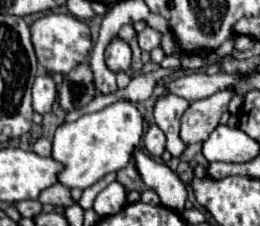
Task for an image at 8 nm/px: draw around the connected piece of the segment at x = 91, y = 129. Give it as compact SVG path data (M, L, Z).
M119 100L107 108L91 114L83 114L75 122L65 122L57 128L53 138L53 158L65 166L59 174L59 182L67 188L89 188L109 172L123 170L143 136L143 116L129 100Z

